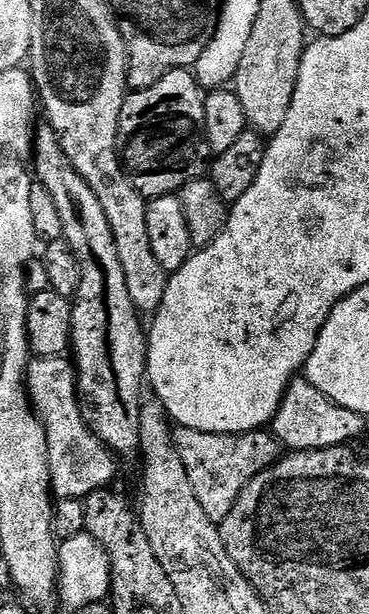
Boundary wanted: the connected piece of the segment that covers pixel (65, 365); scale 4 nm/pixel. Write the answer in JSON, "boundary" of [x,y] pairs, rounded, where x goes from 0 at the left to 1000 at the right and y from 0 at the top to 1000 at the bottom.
{"boundary":[[[176,580],[163,583],[92,581],[68,607],[68,634],[79,638],[79,651],[89,656],[100,679],[122,691],[127,723],[133,725],[133,770],[141,803],[157,813],[217,811],[228,814],[247,801],[287,796],[304,787],[295,783],[317,772],[320,748],[276,713],[247,699],[225,678],[220,651],[209,645],[209,604],[195,588]]]}

